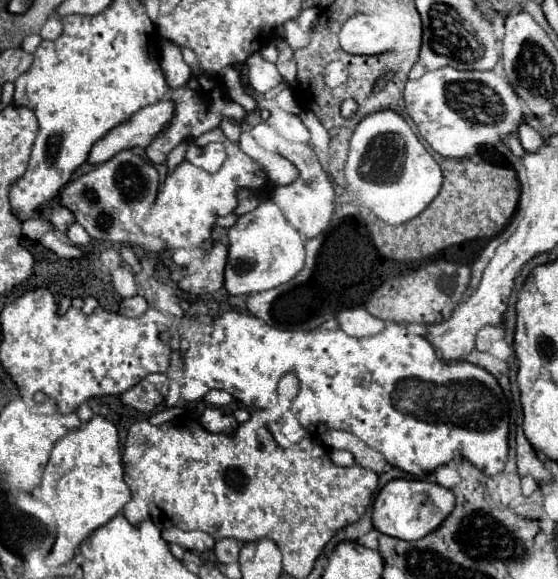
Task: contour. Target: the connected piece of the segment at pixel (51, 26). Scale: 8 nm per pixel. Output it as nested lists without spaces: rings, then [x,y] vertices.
[[[51,17],[45,25],[43,25],[43,29],[41,29],[41,37],[43,39],[57,39],[59,35],[61,35],[61,31],[63,31],[63,23],[61,23],[61,19],[57,19],[57,17]]]

